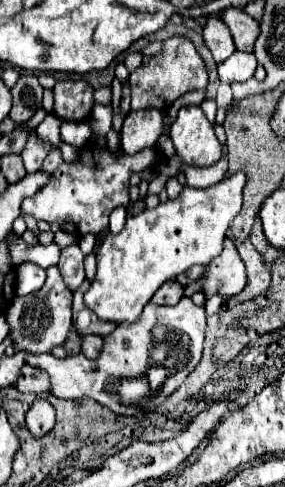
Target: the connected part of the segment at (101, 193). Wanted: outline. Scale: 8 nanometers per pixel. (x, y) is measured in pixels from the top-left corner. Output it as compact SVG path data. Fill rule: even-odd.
M88 141L80 149L80 157L76 165L60 165L52 173L52 181L42 187L36 195L24 199L22 213L34 217L36 221L56 223L64 231L72 235L100 235L108 227L110 213L120 207L128 205L128 187L130 187L130 173L140 173L152 166L158 166L162 159L156 151L144 149L134 157L128 155L116 155L116 159L106 151L96 147L92 141Z

